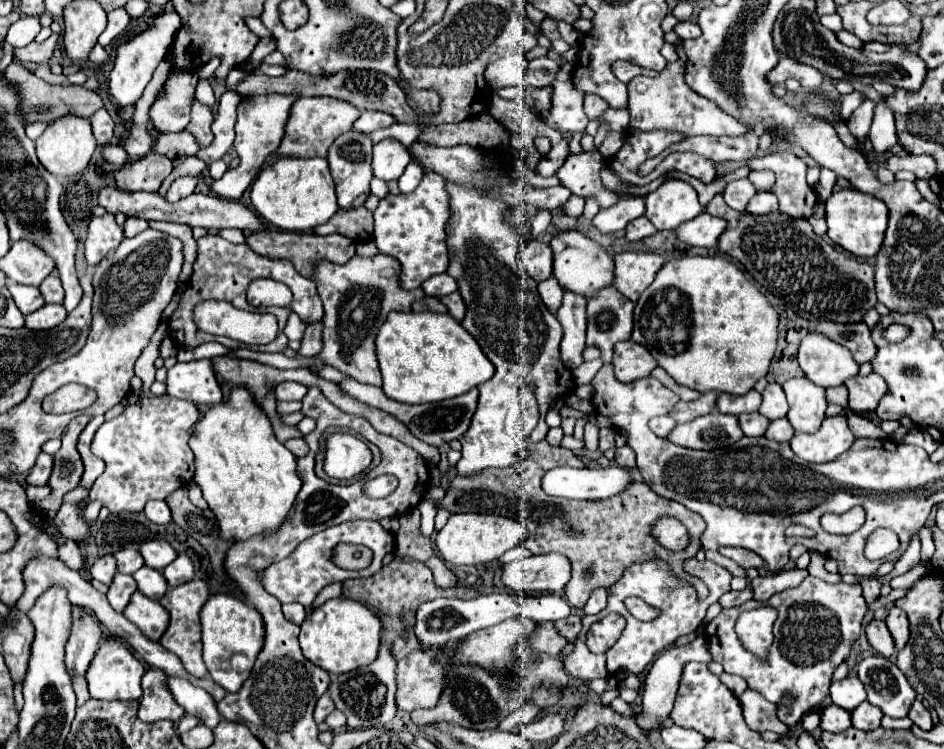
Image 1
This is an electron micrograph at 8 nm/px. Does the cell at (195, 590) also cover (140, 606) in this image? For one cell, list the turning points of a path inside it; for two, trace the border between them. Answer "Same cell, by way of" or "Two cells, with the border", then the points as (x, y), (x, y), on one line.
Two cells, with the border (159, 641), (161, 636), (167, 631), (170, 622), (170, 614), (166, 608), (161, 606), (160, 601)

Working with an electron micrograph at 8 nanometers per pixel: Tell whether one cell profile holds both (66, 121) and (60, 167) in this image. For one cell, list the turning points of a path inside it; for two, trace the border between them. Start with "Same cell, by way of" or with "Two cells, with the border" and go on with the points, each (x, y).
Same cell, by way of (63, 144)

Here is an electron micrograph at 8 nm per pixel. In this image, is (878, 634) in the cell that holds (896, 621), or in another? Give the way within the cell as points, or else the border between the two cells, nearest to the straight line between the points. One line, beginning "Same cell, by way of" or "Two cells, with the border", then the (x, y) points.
Two cells, with the border (885, 621), (885, 624), (887, 625), (887, 628), (889, 629), (891, 636), (893, 637), (896, 651)

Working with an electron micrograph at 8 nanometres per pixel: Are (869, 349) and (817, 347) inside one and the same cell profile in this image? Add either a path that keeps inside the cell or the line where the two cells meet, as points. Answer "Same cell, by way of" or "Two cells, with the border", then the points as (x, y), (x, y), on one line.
Two cells, with the border (812, 329), (814, 333), (822, 334), (822, 337), (827, 337), (830, 341), (845, 346), (852, 354), (853, 360), (860, 364)

